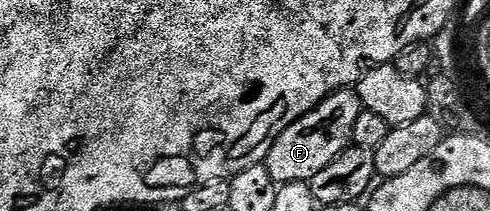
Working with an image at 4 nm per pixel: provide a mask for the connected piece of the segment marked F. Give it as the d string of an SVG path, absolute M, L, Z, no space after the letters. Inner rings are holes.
M345 89L327 95L310 113L293 121L289 127L274 141L268 154L266 165L270 169L270 177L279 185L311 181L314 173L322 173L338 153L342 153L351 143L354 124L358 122L361 110L360 98L355 90Z

